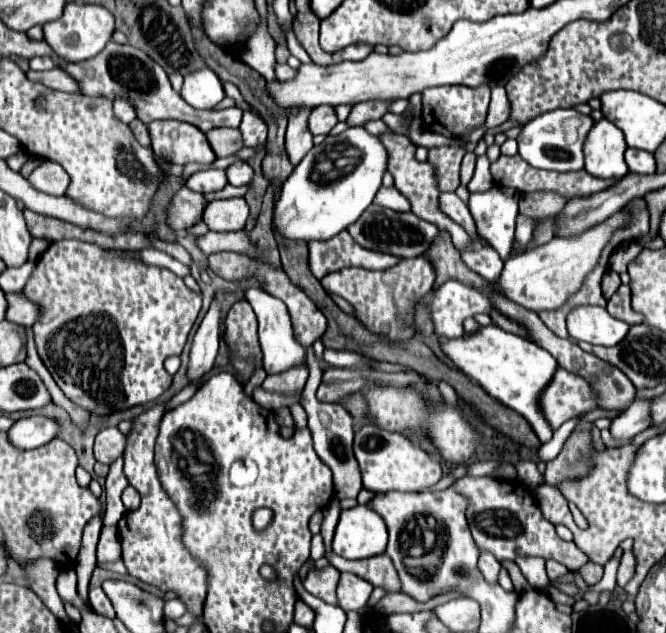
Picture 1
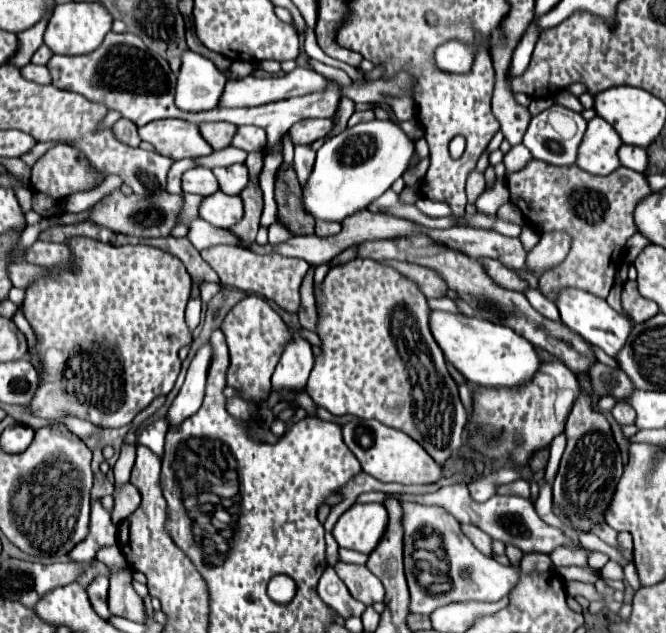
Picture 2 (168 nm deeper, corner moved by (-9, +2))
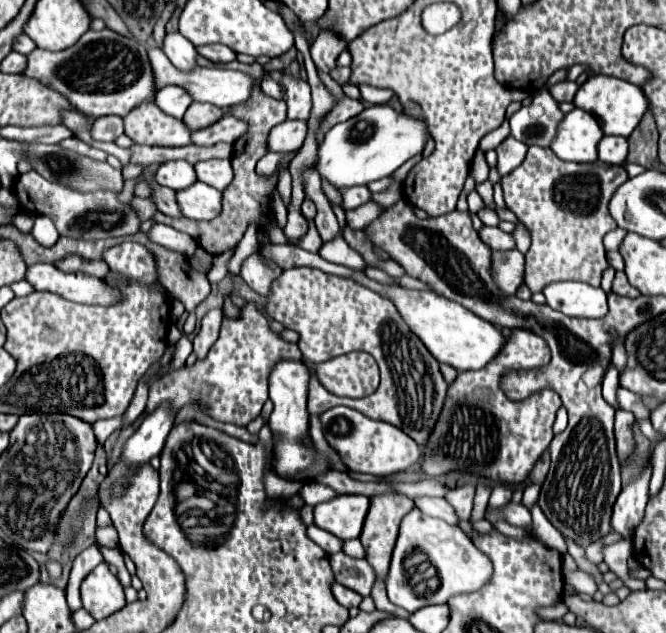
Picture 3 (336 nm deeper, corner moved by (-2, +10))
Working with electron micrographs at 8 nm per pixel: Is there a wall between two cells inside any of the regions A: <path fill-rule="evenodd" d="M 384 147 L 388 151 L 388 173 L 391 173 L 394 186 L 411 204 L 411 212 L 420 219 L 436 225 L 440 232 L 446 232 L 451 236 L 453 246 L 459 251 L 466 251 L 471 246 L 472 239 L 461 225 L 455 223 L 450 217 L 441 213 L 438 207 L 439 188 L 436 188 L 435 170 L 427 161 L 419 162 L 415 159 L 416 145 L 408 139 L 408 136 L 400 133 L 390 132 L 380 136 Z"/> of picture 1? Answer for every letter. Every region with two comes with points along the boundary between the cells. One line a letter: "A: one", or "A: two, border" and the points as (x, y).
A: one

